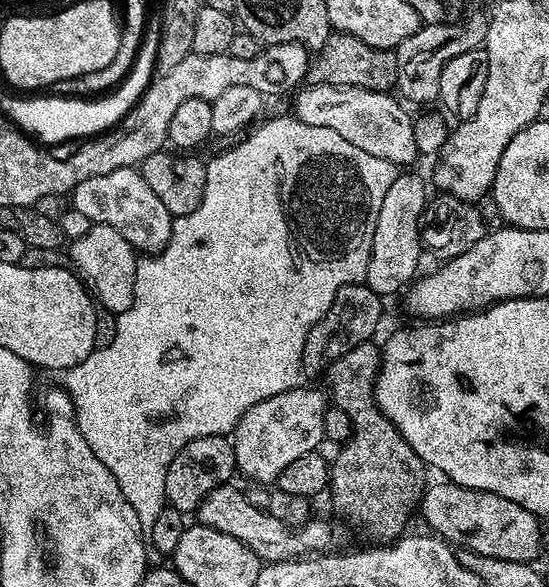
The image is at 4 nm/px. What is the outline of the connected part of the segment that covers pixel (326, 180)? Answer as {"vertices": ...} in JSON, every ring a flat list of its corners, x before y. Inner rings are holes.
{"vertices":[[296,117,269,119,263,123,254,126,244,138,237,141,242,143,234,142,229,150,214,154,214,159,208,160,207,185,203,189,203,201,199,209,174,218,171,239,162,251,138,258,135,269,135,301,131,309,117,316,115,341,111,341,111,345,106,347,97,347,86,359,79,361,79,365,68,367,60,376,60,386,73,402,73,415,79,433,83,433,83,441,87,441,95,457,99,457,99,461,103,461,103,465,111,469,111,477,119,481,119,489,123,489,123,497,127,497,131,509,135,509,135,517,139,517,142,532,145,533,149,532,151,525,155,525,159,513,163,513,167,506,167,469,171,461,175,461,175,453,179,453,183,445,199,437,228,436,237,428,237,422,247,409,251,409,251,405,259,405,259,401,267,401,267,397,290,391,302,382,301,358,307,333,334,305,339,289,364,280,368,259,371,257,372,238,375,237,379,222,379,209,382,208,387,189,399,174,396,164,363,153,361,149,339,137,334,130,322,125,305,124]]}

